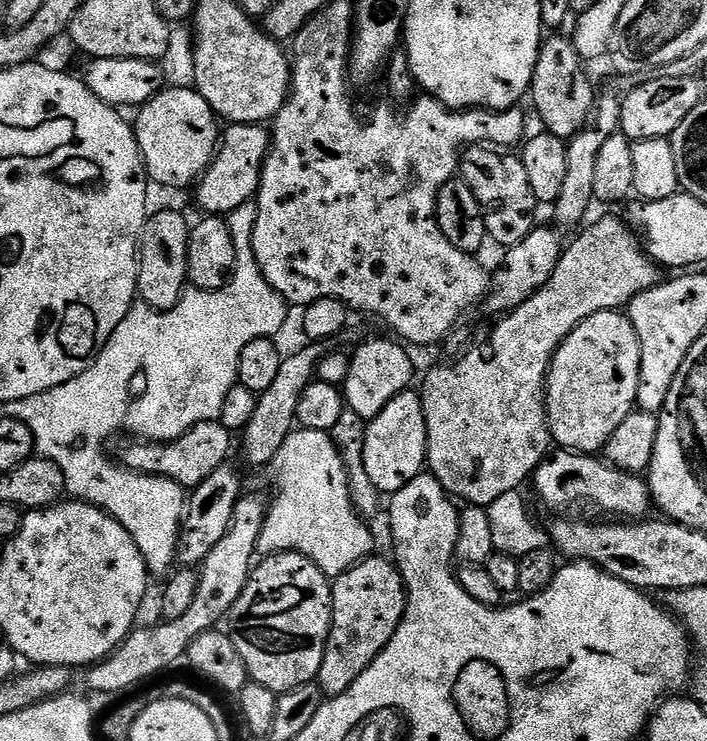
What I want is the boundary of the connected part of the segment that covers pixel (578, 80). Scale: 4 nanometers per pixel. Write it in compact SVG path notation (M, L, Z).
M567 35L552 36L543 41L540 57L532 75L530 101L536 107L545 129L565 142L572 139L581 128L589 123L598 100L598 92L592 89L588 76L584 73L578 50Z

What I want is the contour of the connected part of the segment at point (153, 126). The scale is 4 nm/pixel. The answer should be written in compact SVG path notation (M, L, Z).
M168 86L149 104L139 109L137 116L140 117L134 120L134 131L140 154L144 157L144 167L149 181L153 185L161 184L164 188L184 188L187 184L195 185L207 168L212 165L212 157L216 155L222 139L222 128L218 123L218 117L206 102L206 98L202 98L202 94L192 86L188 88Z

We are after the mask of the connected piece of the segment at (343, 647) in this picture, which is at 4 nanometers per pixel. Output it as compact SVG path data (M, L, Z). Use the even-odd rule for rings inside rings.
M373 554L352 565L348 571L332 580L332 625L322 654L322 666L318 683L325 697L331 698L350 690L350 686L378 658L381 650L388 645L390 638L398 630L404 617L406 589L400 570L391 559L383 560L379 554Z

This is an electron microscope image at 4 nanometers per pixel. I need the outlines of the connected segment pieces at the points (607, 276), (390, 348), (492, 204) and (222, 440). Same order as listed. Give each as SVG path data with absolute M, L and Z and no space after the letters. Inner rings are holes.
M600 220L597 224L590 224L583 229L585 232L569 248L567 245L561 251L558 266L554 270L552 277L546 282L546 286L542 286L529 300L522 302L522 306L518 306L513 312L507 313L503 318L497 319L500 321L489 332L482 333L477 338L476 345L457 364L452 364L449 368L432 368L424 376L422 399L424 401L424 417L428 427L428 459L426 461L426 468L430 475L447 490L449 496L463 502L465 505L487 506L495 502L497 498L511 496L519 489L516 487L527 476L529 479L535 473L541 462L549 455L550 449L548 449L548 444L551 445L553 443L552 434L548 431L546 385L548 382L548 368L552 365L554 354L559 350L563 340L571 334L575 325L581 324L586 318L590 318L599 312L616 310L621 306L627 305L628 301L636 295L637 291L645 287L644 275L648 272L650 260L642 247L641 241L638 239L637 233L627 223L624 225L620 220Z
M368 340L357 352L351 353L350 374L342 385L344 403L347 411L358 414L358 418L365 422L382 414L382 410L386 410L394 397L413 387L412 360L407 352L409 349L403 343L392 340Z
M472 146L459 159L459 175L474 190L484 207L484 221L491 243L501 244L507 250L522 242L532 233L538 202L534 190L530 190L530 181L526 178L526 166L519 155L507 156L507 151L492 146ZM488 147L488 148L484 148Z
M201 420L184 436L164 442L132 442L124 452L123 467L143 472L146 476L167 476L185 490L197 488L202 481L210 478L229 459L233 433L227 432L216 420Z

